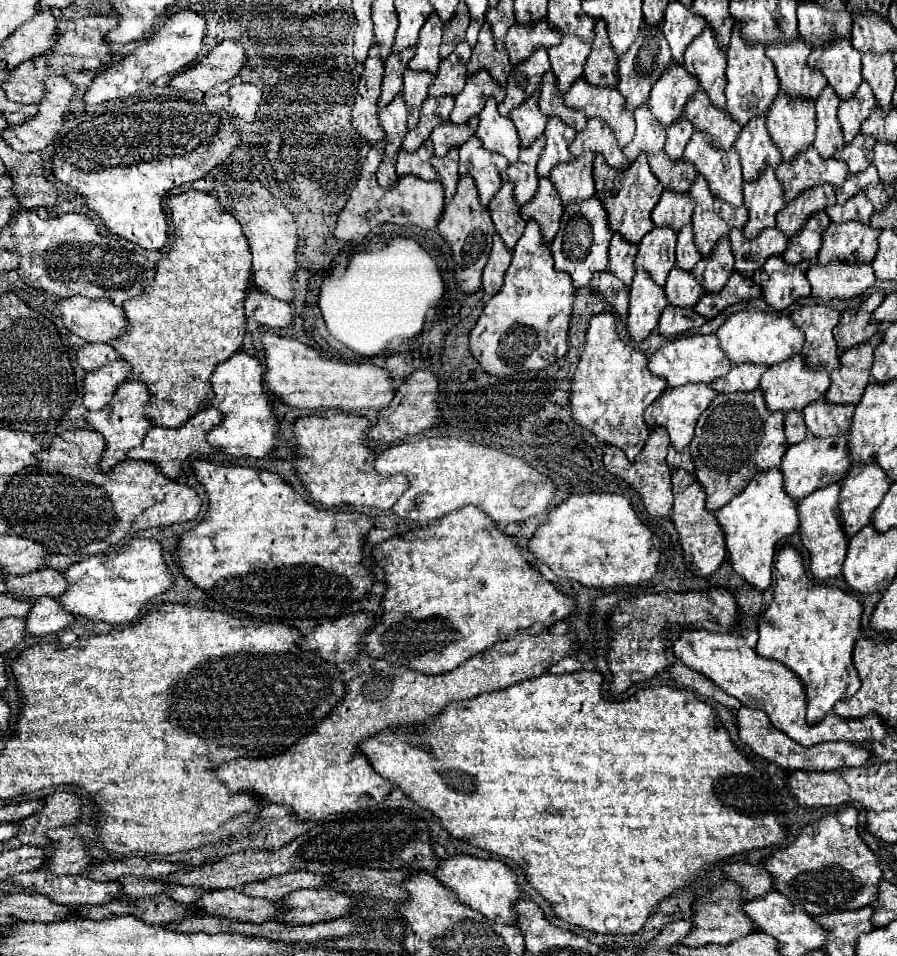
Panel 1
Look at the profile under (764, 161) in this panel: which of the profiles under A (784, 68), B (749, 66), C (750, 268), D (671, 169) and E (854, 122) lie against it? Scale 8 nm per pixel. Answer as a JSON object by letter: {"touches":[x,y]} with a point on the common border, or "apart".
{"A":"apart","B":{"touches":[752,118]},"C":"apart","D":"apart","E":"apart"}

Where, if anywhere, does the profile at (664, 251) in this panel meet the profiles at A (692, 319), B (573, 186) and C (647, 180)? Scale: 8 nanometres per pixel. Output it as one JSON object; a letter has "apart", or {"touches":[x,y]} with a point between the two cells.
{"A":"apart","B":"apart","C":{"touches":[646,234]}}

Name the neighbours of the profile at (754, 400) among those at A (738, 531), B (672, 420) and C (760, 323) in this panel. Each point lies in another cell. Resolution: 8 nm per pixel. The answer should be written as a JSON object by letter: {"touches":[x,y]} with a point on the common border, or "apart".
{"A":{"touches":[746,486]},"B":{"touches":[697,419]},"C":"apart"}

